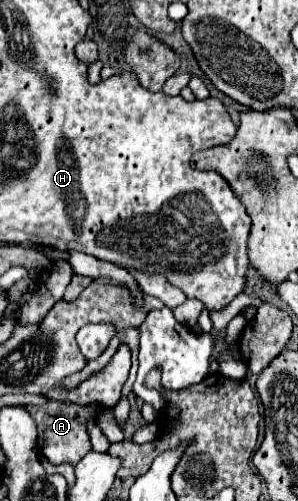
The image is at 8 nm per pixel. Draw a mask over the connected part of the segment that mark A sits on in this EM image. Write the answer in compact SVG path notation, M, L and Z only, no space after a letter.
M50 401L48 405L28 405L26 407L30 415L34 417L38 425L38 449L52 465L70 463L76 465L86 453L92 451L92 443L86 433L86 419L88 411L74 403L62 403L62 401Z

